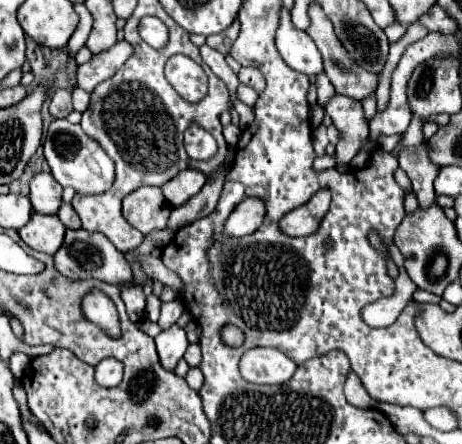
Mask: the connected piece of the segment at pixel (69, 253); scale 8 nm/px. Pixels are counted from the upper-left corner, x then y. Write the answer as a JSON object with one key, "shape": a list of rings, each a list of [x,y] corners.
{"shape":[[[85,229],[77,231],[67,231],[65,241],[61,249],[55,253],[55,267],[59,273],[65,273],[71,279],[87,279],[95,277],[105,283],[121,283],[121,281],[131,281],[129,273],[129,263],[125,261],[123,253],[115,249],[115,245],[103,235],[103,233],[91,233]]]}

